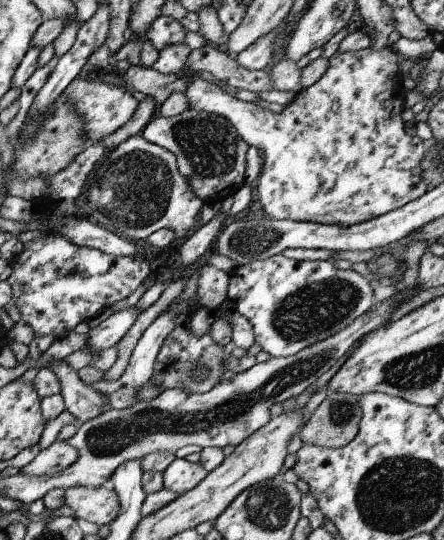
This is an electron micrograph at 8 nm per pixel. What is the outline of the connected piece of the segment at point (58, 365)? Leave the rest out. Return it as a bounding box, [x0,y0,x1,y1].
[46,360,108,424]

